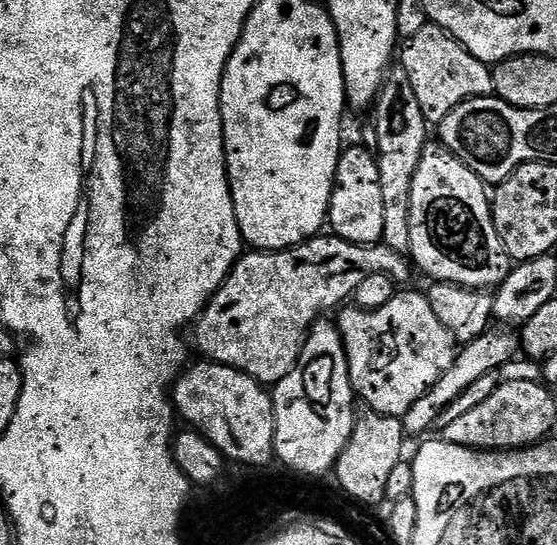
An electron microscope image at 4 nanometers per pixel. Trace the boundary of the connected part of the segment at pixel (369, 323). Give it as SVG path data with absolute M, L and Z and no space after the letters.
M397 292L391 300L387 300L387 304L374 310L352 309L342 309L336 315L338 318L335 318L335 329L347 356L353 393L360 401L362 398L374 414L404 416L407 408L411 408L411 404L415 404L415 400L419 400L419 396L430 390L441 379L442 374L447 372L447 368L451 368L455 357L455 340L431 312L429 299L424 293Z

